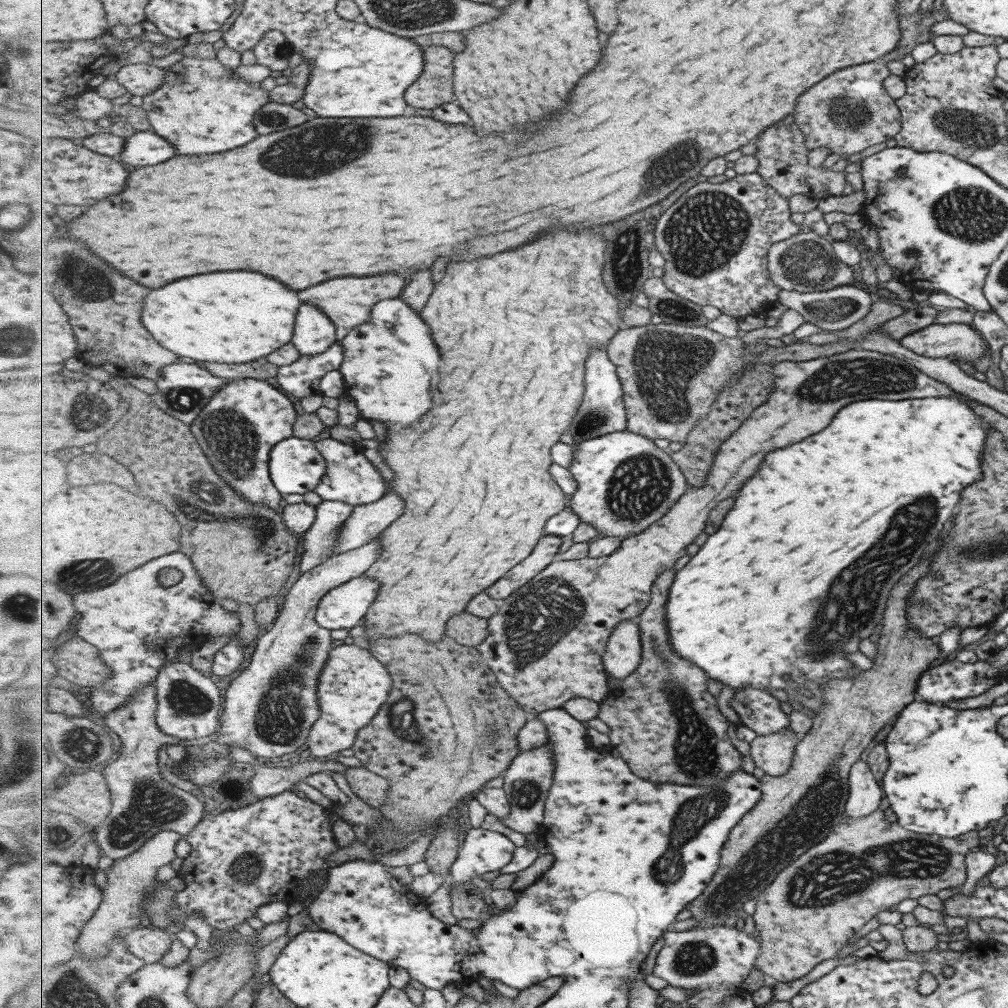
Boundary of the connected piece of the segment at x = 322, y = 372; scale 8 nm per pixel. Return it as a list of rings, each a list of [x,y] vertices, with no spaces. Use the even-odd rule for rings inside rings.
[[[337,341],[321,354],[303,355],[297,362],[280,367],[278,384],[297,399],[321,394],[322,378],[331,370],[340,370],[343,360],[345,347],[342,341]]]

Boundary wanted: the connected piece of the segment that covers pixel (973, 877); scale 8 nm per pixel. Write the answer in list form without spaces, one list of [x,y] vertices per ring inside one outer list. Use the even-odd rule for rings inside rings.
[[[990,848],[983,850],[972,850],[965,854],[965,880],[961,884],[959,891],[963,895],[973,894],[975,889],[975,882],[982,876],[988,874],[988,872],[995,866],[996,852]]]

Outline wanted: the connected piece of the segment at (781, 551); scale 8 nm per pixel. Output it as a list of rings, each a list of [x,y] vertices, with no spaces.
[[[957,392],[951,396],[910,398],[902,401],[864,400],[851,403],[851,406],[847,406],[847,410],[839,410],[839,418],[835,418],[835,422],[831,422],[831,426],[827,426],[823,434],[803,438],[803,442],[789,446],[787,452],[767,453],[759,472],[751,480],[747,479],[745,487],[739,491],[735,508],[732,508],[731,514],[725,517],[721,530],[708,538],[709,542],[700,547],[699,554],[693,556],[691,562],[676,574],[667,601],[667,628],[673,650],[681,658],[695,662],[709,679],[731,687],[734,692],[758,689],[769,693],[769,690],[784,691],[787,688],[804,691],[807,682],[815,682],[821,689],[829,678],[861,672],[844,654],[857,652],[861,639],[873,639],[879,633],[885,604],[890,598],[891,588],[895,582],[907,570],[911,570],[923,554],[929,554],[935,548],[938,536],[953,516],[961,490],[983,478],[981,446],[989,430],[994,429],[983,422],[981,416],[975,414],[959,398]]]

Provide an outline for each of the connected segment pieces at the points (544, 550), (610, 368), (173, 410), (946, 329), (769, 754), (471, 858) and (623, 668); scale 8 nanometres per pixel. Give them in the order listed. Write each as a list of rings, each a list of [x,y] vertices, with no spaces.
[[[555,535],[542,536],[542,540],[536,545],[535,550],[521,564],[511,569],[505,577],[499,579],[493,586],[490,586],[486,593],[490,594],[495,600],[501,602],[509,598],[521,586],[533,580],[535,576],[542,573],[553,561],[558,560],[559,548],[565,538]]]
[[[597,350],[591,352],[591,362],[587,364],[585,374],[585,397],[583,404],[579,406],[579,412],[573,418],[570,434],[576,444],[597,438],[605,434],[616,433],[628,429],[628,414],[622,379],[618,375],[618,367],[609,358],[608,350]]]
[[[183,360],[163,368],[161,378],[155,380],[157,392],[149,394],[149,397],[157,403],[159,409],[163,409],[163,411],[173,415],[175,418],[191,425],[199,418],[203,408],[213,400],[215,394],[223,388],[223,384],[227,384],[227,382],[230,382],[230,379],[219,377],[211,373],[209,369],[196,365],[195,362]]]
[[[931,324],[907,334],[898,342],[903,348],[927,358],[955,358],[973,364],[985,354],[987,344],[974,330],[961,324]]]
[[[789,726],[787,730],[778,734],[758,736],[750,744],[750,755],[766,774],[771,776],[785,776],[796,757],[799,745],[799,736]]]
[[[485,828],[468,830],[459,857],[451,867],[452,887],[461,887],[473,876],[493,872],[513,860],[517,846],[499,832]]]
[[[639,617],[625,619],[613,629],[604,654],[604,665],[609,676],[623,681],[642,664],[643,641],[639,622]]]

